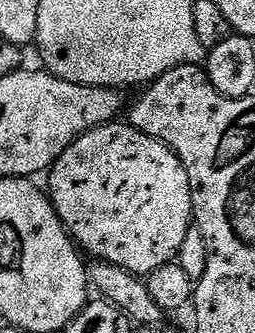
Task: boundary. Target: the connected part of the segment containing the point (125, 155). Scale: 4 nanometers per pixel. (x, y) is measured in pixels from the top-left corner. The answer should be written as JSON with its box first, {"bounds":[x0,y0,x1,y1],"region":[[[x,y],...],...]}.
{"bounds":[47,120,194,276],"region":[[[114,120],[108,126],[96,126],[86,134],[80,134],[53,161],[47,174],[47,193],[61,225],[90,259],[110,262],[132,274],[147,276],[176,259],[183,236],[187,236],[194,225],[191,188],[187,172],[175,152],[135,127],[128,124],[120,126],[119,123]]]}

